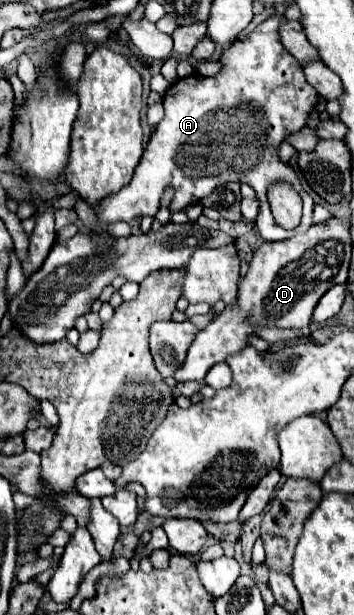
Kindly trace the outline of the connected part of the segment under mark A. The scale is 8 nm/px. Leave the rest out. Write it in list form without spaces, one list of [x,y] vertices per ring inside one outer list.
[[[271,16],[265,22],[261,22],[245,40],[237,40],[233,42],[223,54],[221,54],[221,70],[217,76],[213,78],[203,78],[199,74],[193,74],[189,78],[181,78],[179,82],[175,82],[163,96],[163,104],[165,104],[165,118],[159,122],[159,126],[155,128],[155,132],[151,134],[145,154],[139,162],[139,166],[135,168],[135,174],[131,178],[131,182],[127,186],[123,186],[119,192],[115,192],[113,196],[105,198],[99,206],[97,206],[97,216],[101,224],[109,224],[109,222],[131,222],[137,216],[155,216],[159,206],[161,206],[161,198],[165,188],[175,188],[175,196],[169,204],[171,212],[181,212],[185,210],[189,204],[197,204],[201,202],[201,198],[209,196],[217,186],[223,186],[227,182],[241,182],[241,184],[249,184],[259,198],[259,216],[255,220],[257,230],[261,234],[261,238],[265,242],[279,242],[279,240],[287,240],[291,238],[295,232],[281,228],[275,220],[273,214],[269,210],[269,202],[267,202],[267,186],[273,184],[275,180],[285,180],[289,184],[293,184],[293,188],[297,188],[297,192],[303,198],[303,220],[301,220],[301,228],[309,228],[311,226],[311,218],[313,218],[313,198],[303,190],[297,174],[293,172],[293,168],[285,162],[279,160],[277,148],[279,144],[285,140],[285,134],[295,134],[299,132],[305,124],[307,124],[307,116],[311,114],[311,110],[315,108],[319,94],[317,90],[305,80],[303,68],[301,64],[281,46],[279,40],[279,26],[285,22],[285,16]]]

